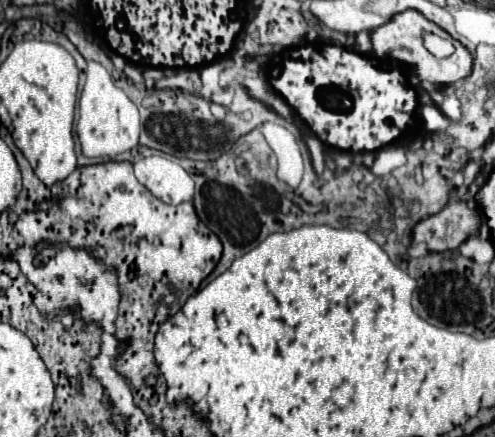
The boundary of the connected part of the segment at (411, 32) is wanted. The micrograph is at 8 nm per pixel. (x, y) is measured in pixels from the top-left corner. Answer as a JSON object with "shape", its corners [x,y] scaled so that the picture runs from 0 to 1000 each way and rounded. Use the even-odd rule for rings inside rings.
{"shape":[[[816,23],[808,32],[800,32],[784,55],[760,64],[752,73],[752,105],[756,105],[756,124],[764,133],[776,133],[776,128],[788,128],[788,133],[800,133],[808,142],[820,142],[836,156],[840,174],[848,183],[861,183],[861,188],[873,188],[873,192],[885,192],[885,197],[909,197],[909,192],[921,192],[925,183],[949,174],[954,165],[954,151],[958,151],[958,128],[945,119],[941,105],[933,105],[925,92],[913,92],[913,101],[921,105],[921,119],[909,128],[909,133],[881,133],[873,128],[861,105],[857,105],[857,92],[853,92],[853,73],[881,73],[897,87],[909,87],[901,69],[885,64],[885,55],[861,46],[848,27],[836,27],[836,23]]]}

